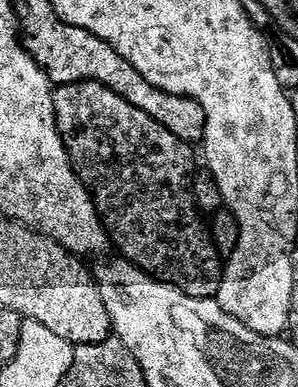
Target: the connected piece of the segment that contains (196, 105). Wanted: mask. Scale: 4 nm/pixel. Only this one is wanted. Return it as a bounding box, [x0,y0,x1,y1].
[58,24,208,144]

